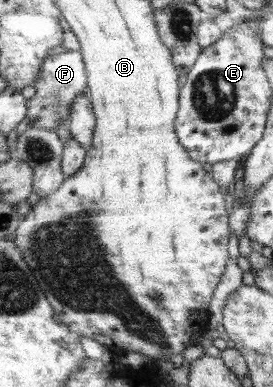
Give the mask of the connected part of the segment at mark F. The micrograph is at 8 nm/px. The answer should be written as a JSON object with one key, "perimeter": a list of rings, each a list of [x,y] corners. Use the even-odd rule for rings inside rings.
{"perimeter":[[[59,50],[43,63],[35,86],[36,93],[28,100],[28,126],[38,126],[47,130],[57,130],[61,122],[68,124],[72,106],[78,96],[89,93],[88,73],[84,54],[79,51]]]}

